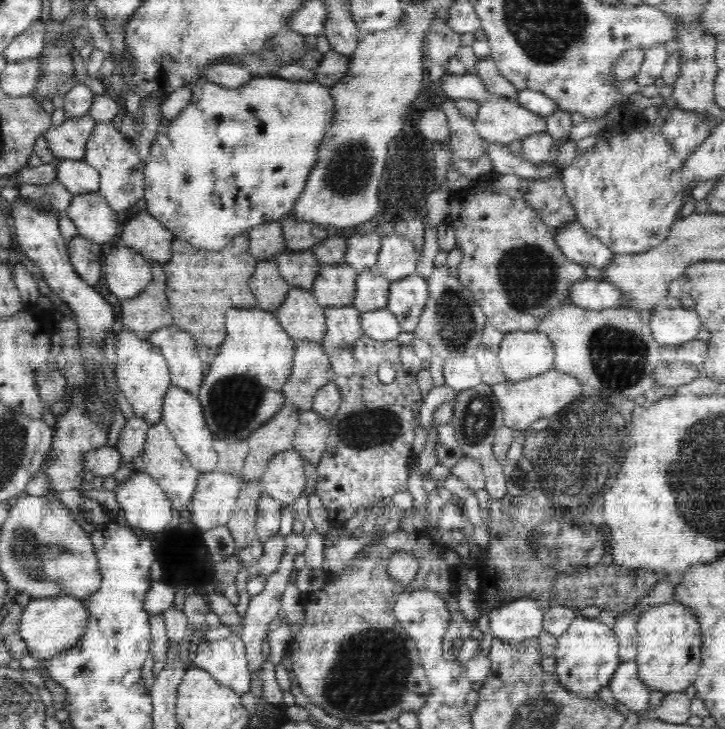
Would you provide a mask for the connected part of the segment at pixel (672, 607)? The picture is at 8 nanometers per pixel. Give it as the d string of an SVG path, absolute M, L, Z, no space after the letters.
M671 599L667 603L648 607L638 615L637 628L637 654L638 677L646 683L650 690L659 690L664 696L671 692L685 691L695 681L701 663L702 634L696 613L690 607Z

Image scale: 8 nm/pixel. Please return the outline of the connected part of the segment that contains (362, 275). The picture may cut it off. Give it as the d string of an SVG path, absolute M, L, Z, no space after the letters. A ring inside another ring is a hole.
M376 268L360 271L356 282L356 297L352 306L361 314L385 309L390 288L391 283Z

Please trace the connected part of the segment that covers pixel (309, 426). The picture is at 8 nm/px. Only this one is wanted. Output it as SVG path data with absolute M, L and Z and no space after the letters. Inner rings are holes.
M312 410L302 411L293 442L294 449L302 455L305 462L317 465L326 450L330 434L328 420Z

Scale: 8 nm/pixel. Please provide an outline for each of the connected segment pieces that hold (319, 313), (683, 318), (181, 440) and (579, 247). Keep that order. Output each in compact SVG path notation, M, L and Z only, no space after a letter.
M292 288L290 292L288 292L287 298L280 305L280 309L274 314L278 318L282 329L290 335L290 338L292 338L294 342L323 342L322 336L327 332L325 308L320 307L317 299L310 291Z
M660 307L646 322L656 342L669 348L695 340L703 327L696 310L682 307Z
M170 386L164 398L161 423L171 431L171 434L176 439L177 445L184 451L189 461L198 470L202 473L216 471L218 453L212 446L214 435L207 426L204 409L199 401L198 394Z
M577 220L564 224L562 228L554 232L554 241L560 250L568 259L583 267L605 268L616 255L597 236L586 232L586 229Z

